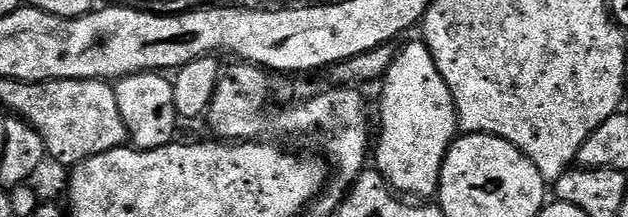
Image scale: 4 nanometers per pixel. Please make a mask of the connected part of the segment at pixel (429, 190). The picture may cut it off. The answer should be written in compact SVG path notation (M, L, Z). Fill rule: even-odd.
M416 41L392 55L379 87L380 140L374 143L375 170L393 192L420 201L431 200L428 198L439 192L440 170L452 140L457 138L458 124L454 99L428 46Z

